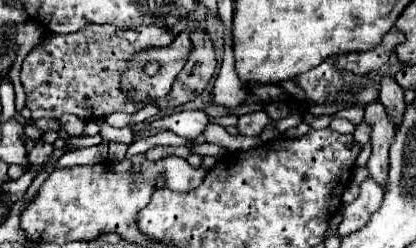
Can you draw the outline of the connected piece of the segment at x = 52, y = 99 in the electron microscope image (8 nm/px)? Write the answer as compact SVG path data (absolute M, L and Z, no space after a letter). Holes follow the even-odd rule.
M91 26L91 54L85 52L85 42L89 38L87 30L75 32L75 54L71 54L71 38L69 36L51 36L45 40L41 48L33 54L27 54L21 68L21 82L27 94L27 108L31 110L31 118L59 118L61 114L75 114L83 120L103 118L115 110L135 114L145 102L133 104L121 94L119 76L127 68L127 60L131 54L147 48L147 46L169 46L173 42L173 34L165 28L157 26L139 26L135 30L117 32L115 26ZM75 58L75 66L67 62Z

